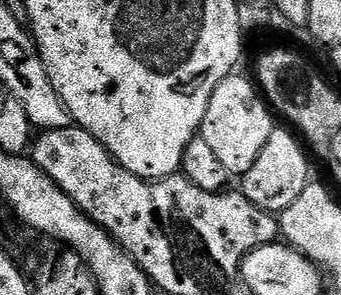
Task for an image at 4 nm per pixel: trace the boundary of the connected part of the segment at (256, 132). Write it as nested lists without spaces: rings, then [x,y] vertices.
[[[231,75],[222,80],[212,91],[212,99],[208,103],[208,111],[204,111],[204,119],[200,135],[204,143],[212,146],[212,152],[224,163],[227,174],[241,175],[256,163],[260,151],[264,151],[264,143],[268,143],[268,135],[276,128],[276,117],[272,112],[259,86],[246,77]]]

